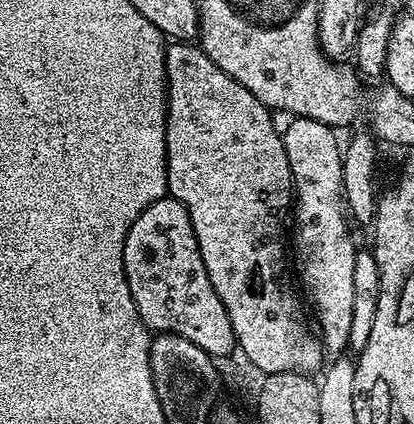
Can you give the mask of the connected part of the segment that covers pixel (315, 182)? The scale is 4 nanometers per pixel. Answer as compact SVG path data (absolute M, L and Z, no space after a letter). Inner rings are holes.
M291 117L287 122L290 123L286 130L284 126L281 136L290 171L294 173L297 194L297 206L292 214L292 266L293 269L294 266L298 269L297 281L300 286L302 281L302 286L306 289L305 301L309 305L311 302L318 313L316 330L325 353L338 356L352 341L355 299L352 274L356 263L356 244L350 235L351 223L344 209L343 147L338 146L338 138L334 135L337 134L335 127L325 126L320 120Z

